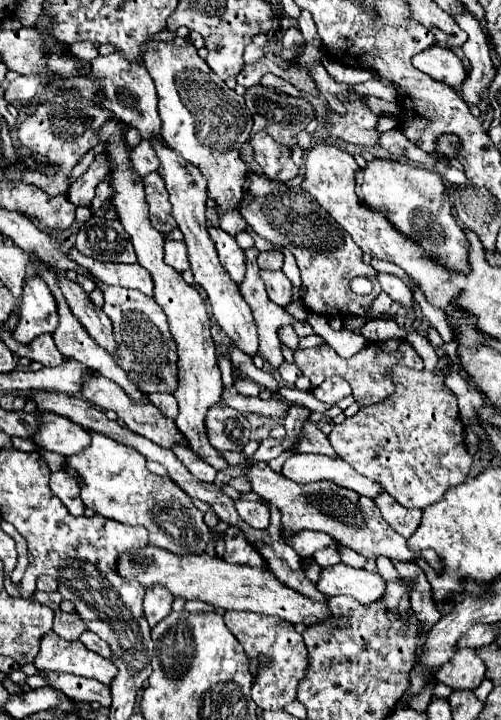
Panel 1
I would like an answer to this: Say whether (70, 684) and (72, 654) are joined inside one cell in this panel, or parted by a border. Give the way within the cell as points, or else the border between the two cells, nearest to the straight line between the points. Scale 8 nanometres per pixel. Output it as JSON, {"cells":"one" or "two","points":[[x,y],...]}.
{"cells":"two","points":[[38,669],[71,673],[80,677],[95,679],[109,687]]}

